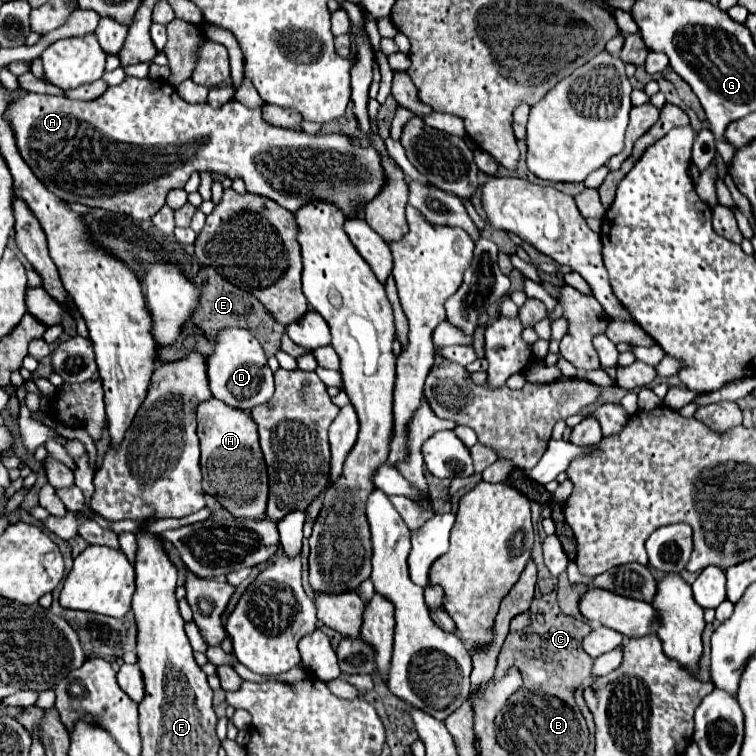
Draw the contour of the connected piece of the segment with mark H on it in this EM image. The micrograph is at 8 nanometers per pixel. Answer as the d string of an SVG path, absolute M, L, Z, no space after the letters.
M213 397L197 407L197 435L201 441L205 493L215 497L237 519L263 517L269 497L269 475L259 447L257 423L251 421L249 413L233 409Z

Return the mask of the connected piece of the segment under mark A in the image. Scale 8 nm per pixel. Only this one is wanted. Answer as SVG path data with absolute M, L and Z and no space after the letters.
M127 75L123 79L121 85L117 87L109 87L101 97L93 99L93 101L71 101L65 97L55 97L55 95L41 95L41 93L27 93L21 99L13 101L7 111L5 111L5 119L11 125L13 133L15 133L15 143L19 149L19 155L25 159L25 163L31 167L31 171L37 175L37 179L51 191L55 193L59 199L69 201L69 203L81 203L87 207L101 207L107 211L115 211L115 213L125 213L131 215L135 219L151 219L163 205L165 205L165 195L171 189L183 189L183 185L187 183L191 173L199 173L199 171L215 171L215 173L223 173L227 177L241 177L245 181L247 191L251 193L259 193L265 195L273 201L277 201L281 207L289 209L289 211L297 211L301 209L301 205L307 205L309 201L333 201L333 205L337 205L347 217L349 213L353 213L353 209L357 209L357 203L361 205L361 201L365 201L365 205L371 201L371 197L377 197L377 193L381 193L381 189L385 187L387 181L387 173L381 165L381 153L377 153L377 149L373 145L357 145L353 141L353 137L345 135L345 133L317 133L317 135L309 135L303 131L293 131L293 129L281 129L275 125L269 125L263 121L263 109L249 109L245 105L241 105L239 101L229 101L219 109L213 109L209 103L187 103L185 99L179 97L179 93L175 91L175 87L171 87L167 81L153 81L149 77L145 79L137 79Z

